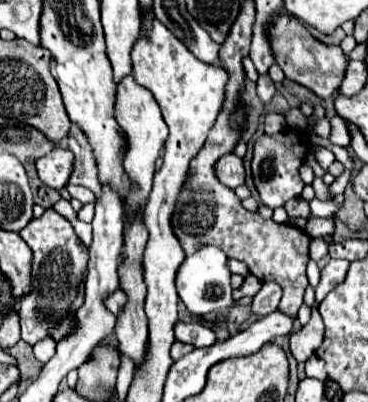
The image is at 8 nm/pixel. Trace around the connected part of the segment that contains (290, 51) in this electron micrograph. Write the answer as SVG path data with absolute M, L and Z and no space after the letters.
M279 16L279 20L269 28L269 40L275 54L275 60L279 68L285 72L285 76L309 90L313 90L319 98L333 96L337 88L343 82L347 60L339 46L325 46L319 40L315 40L303 24L293 16Z

